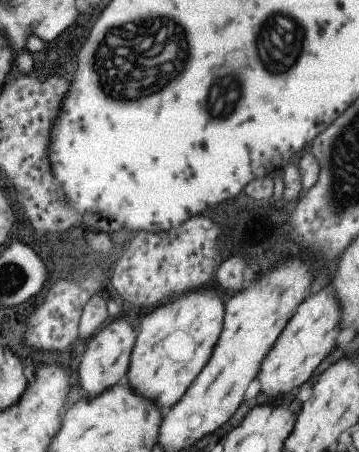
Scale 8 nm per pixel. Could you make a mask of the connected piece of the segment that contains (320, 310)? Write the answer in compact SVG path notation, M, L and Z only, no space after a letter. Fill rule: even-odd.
M330 284L322 290L310 294L294 312L294 316L286 322L286 328L278 336L276 344L264 358L258 370L258 382L262 394L268 398L278 394L288 394L292 388L298 388L308 376L314 372L314 368L324 360L324 356L332 350L336 336L338 336L338 322L340 322L340 304L332 294Z

